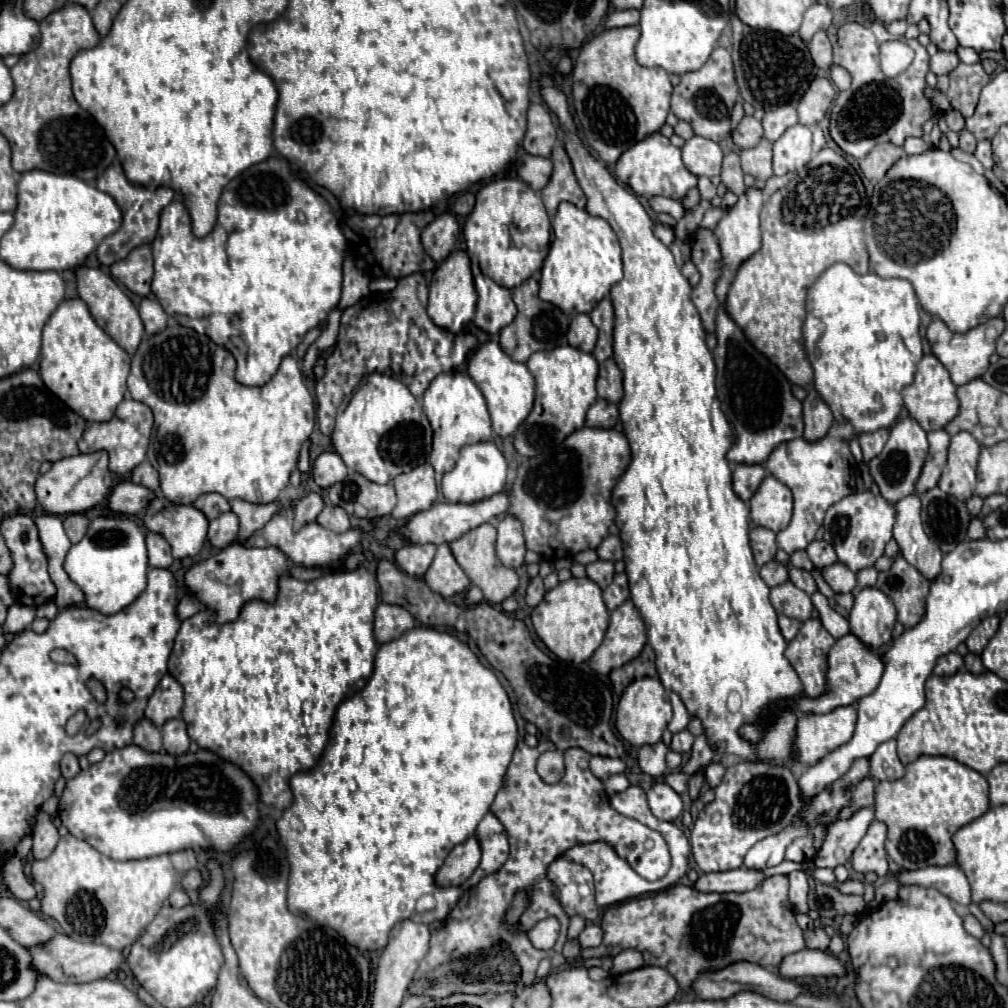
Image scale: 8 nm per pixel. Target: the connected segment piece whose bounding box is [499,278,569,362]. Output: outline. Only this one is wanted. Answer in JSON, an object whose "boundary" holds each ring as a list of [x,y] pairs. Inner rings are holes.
{"boundary":[[[529,278],[521,286],[513,288],[513,302],[517,304],[517,316],[509,326],[505,326],[499,332],[501,350],[505,354],[509,354],[515,362],[527,362],[529,356],[539,350],[553,350],[553,348],[557,348],[557,342],[559,342],[559,346],[567,344],[565,334],[567,334],[567,326],[569,326],[569,316],[563,314],[557,306],[541,302],[537,296],[537,290],[539,290],[539,284],[535,278]]]}

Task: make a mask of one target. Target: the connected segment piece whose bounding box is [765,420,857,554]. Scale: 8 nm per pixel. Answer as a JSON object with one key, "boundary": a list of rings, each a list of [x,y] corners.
{"boundary":[[[833,422],[829,432],[817,440],[809,442],[805,438],[789,440],[785,444],[779,444],[769,460],[765,462],[767,470],[777,476],[783,484],[789,486],[793,492],[793,518],[785,530],[777,534],[777,546],[789,554],[795,550],[807,548],[807,544],[815,538],[827,508],[831,508],[837,500],[849,496],[855,492],[855,460],[849,450],[849,440],[857,438],[853,426],[849,422]]]}

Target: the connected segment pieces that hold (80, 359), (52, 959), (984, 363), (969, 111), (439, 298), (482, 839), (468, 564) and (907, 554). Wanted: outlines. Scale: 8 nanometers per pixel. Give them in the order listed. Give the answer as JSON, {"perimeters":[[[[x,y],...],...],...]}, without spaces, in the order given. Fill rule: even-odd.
{"perimeters":[[[[79,298],[61,302],[43,328],[39,362],[41,379],[55,396],[59,396],[75,414],[79,414],[87,422],[109,422],[113,418],[113,412],[127,390],[125,380],[129,376],[129,362],[129,354],[95,324],[87,310],[87,304]]],[[[57,934],[49,944],[43,944],[41,948],[29,948],[29,952],[33,952],[33,964],[37,964],[41,972],[45,972],[49,978],[57,982],[69,982],[69,984],[83,984],[113,976],[115,972],[119,972],[125,960],[123,950],[115,950],[93,942],[77,942],[65,934]]],[[[933,318],[931,324],[927,326],[927,340],[931,344],[931,352],[939,358],[939,362],[951,374],[953,384],[961,386],[961,384],[967,384],[969,380],[979,378],[985,372],[985,368],[989,366],[989,356],[995,350],[995,340],[1001,336],[1003,330],[1005,330],[1005,320],[1003,318],[993,318],[993,320],[989,320],[989,324],[979,324],[977,328],[969,330],[965,334],[951,332],[939,318]],[[991,326],[993,326],[993,340],[987,336],[987,330],[991,332]]],[[[981,62],[977,64],[959,64],[951,74],[949,74],[949,90],[947,90],[947,98],[953,106],[953,110],[961,112],[965,118],[973,116],[977,100],[979,100],[979,92],[981,88],[991,80],[991,76],[987,76],[987,72],[983,70]]],[[[453,252],[449,260],[445,260],[433,274],[433,282],[429,286],[429,304],[427,304],[427,314],[433,320],[435,326],[459,334],[467,328],[467,324],[473,320],[475,314],[475,286],[473,286],[473,276],[471,276],[471,266],[469,266],[469,256],[465,252]]],[[[487,814],[481,824],[477,826],[477,838],[481,844],[481,864],[477,866],[477,870],[473,872],[473,876],[461,884],[463,890],[469,890],[471,886],[475,886],[479,880],[483,880],[487,874],[497,872],[505,860],[509,858],[509,842],[507,842],[507,834],[503,824],[497,820],[495,814]]],[[[485,522],[469,532],[465,532],[461,538],[453,540],[449,546],[451,546],[451,552],[455,556],[455,560],[461,564],[461,568],[465,570],[465,574],[469,576],[469,580],[481,588],[483,592],[483,598],[491,604],[501,604],[505,598],[509,598],[517,584],[519,584],[519,578],[515,574],[513,568],[507,568],[501,564],[501,560],[497,558],[495,554],[495,540],[497,540],[497,528],[491,524],[491,522]]],[[[911,494],[897,502],[897,522],[893,526],[893,538],[899,544],[901,556],[913,564],[927,580],[933,580],[941,572],[943,552],[925,536],[921,524],[919,496]]]]}

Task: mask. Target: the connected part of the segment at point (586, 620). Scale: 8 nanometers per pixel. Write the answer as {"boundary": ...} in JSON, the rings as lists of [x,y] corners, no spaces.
{"boundary":[[[569,578],[545,594],[541,604],[531,612],[531,622],[541,642],[555,656],[579,664],[589,660],[591,654],[599,648],[609,624],[609,610],[603,604],[601,588],[593,584],[593,580]]]}

